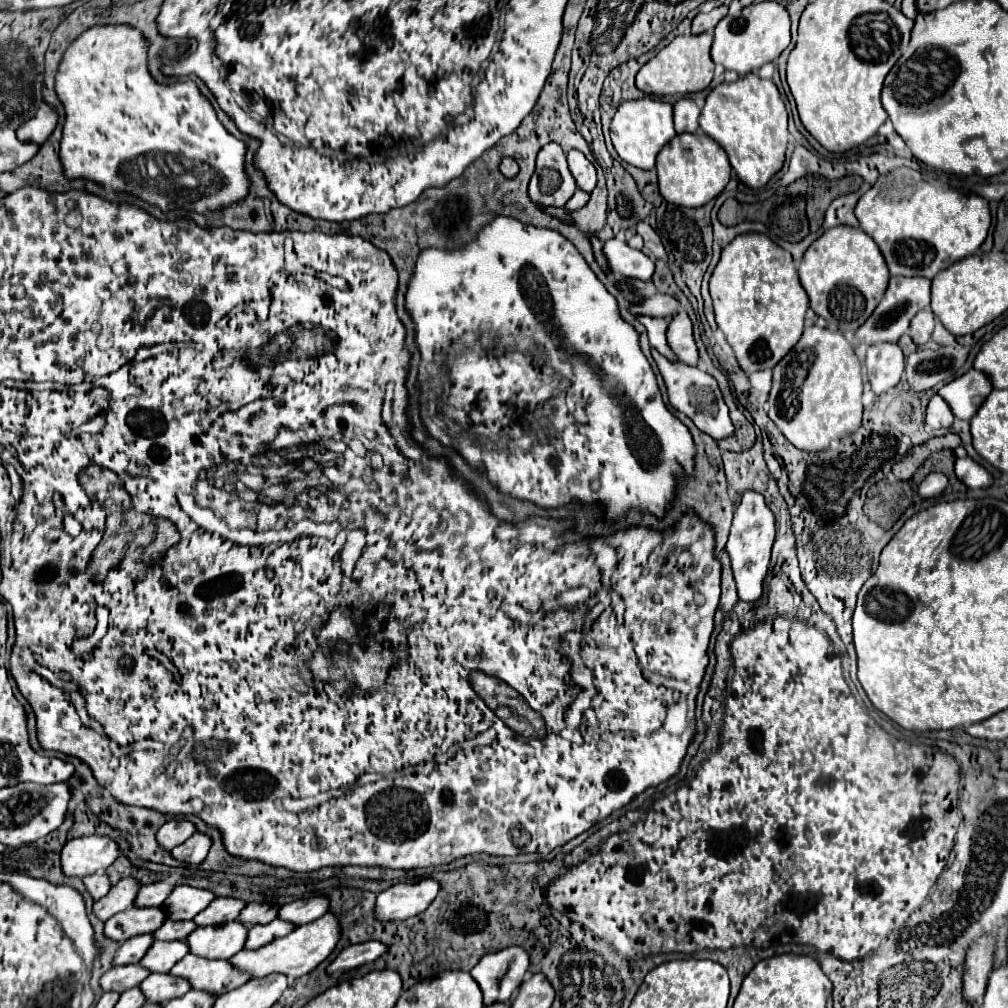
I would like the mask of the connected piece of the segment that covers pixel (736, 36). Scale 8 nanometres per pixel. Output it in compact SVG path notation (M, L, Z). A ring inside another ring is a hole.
M762 1L756 5L748 5L740 11L740 15L726 15L714 31L712 43L712 61L724 65L724 69L736 73L752 73L758 71L764 63L778 59L778 55L790 45L790 17L784 5L778 1Z

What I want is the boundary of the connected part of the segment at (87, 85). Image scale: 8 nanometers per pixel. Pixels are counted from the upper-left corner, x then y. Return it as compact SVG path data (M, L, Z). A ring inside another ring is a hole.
M128 25L92 27L66 49L56 75L56 93L66 109L64 137L60 143L60 159L66 177L84 177L104 185L106 189L128 191L152 205L158 205L162 211L168 211L168 205L176 203L178 209L204 213L244 199L250 185L244 173L246 145L226 133L216 119L212 105L198 93L196 83L154 83L146 69L146 49L148 45L140 31ZM174 163L180 163L184 173L174 175L170 169L168 175L168 167Z

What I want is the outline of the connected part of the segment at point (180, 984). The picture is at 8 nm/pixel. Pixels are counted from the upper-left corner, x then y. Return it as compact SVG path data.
M150 973L150 977L140 983L140 989L148 1001L164 1005L188 993L192 985L188 985L188 981L184 981L182 977L172 977L170 973Z

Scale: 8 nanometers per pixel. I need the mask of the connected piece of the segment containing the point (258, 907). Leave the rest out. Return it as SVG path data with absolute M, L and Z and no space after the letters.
M248 903L246 909L240 913L240 921L244 925L256 925L256 923L270 923L276 919L278 913L278 905L270 905L270 903Z

